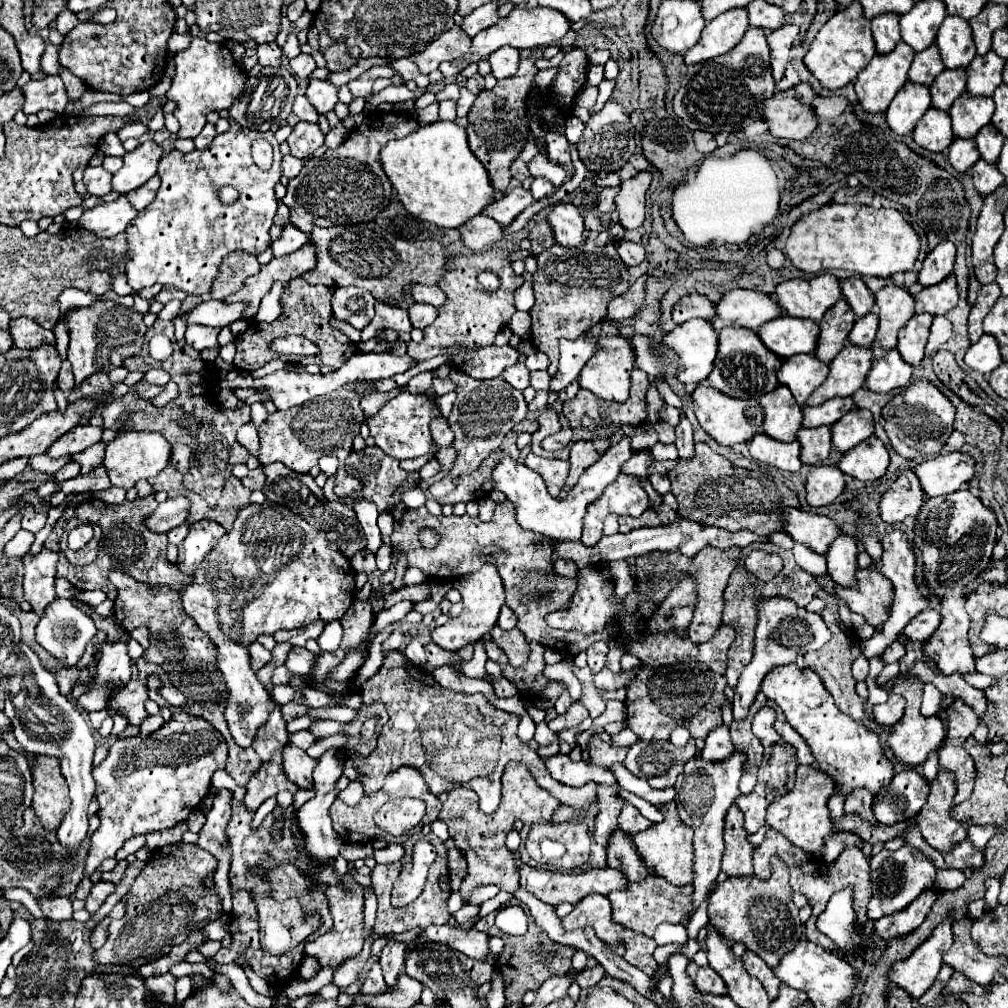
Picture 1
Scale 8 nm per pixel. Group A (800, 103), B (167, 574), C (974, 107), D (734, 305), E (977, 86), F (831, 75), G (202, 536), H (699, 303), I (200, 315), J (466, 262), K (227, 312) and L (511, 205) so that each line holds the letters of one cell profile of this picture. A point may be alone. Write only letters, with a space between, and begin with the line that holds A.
A
B
C
D
E
F
G
H
I K
J
L

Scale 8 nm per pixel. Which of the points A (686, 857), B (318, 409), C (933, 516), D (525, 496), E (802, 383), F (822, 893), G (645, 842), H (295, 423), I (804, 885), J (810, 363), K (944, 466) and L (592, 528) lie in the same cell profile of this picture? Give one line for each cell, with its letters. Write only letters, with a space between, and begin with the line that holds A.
A G
B H
C
D
E J
F I
K
L

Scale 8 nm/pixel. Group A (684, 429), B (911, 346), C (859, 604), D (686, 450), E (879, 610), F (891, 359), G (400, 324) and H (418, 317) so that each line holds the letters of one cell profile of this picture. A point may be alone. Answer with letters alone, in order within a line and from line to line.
A D
B
C E
F
G
H

